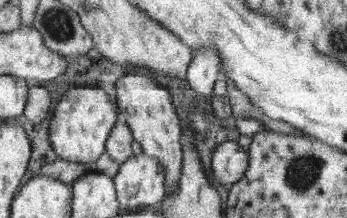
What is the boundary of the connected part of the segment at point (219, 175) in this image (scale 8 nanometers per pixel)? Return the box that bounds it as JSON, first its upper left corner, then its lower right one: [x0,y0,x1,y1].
[212,142,250,186]

